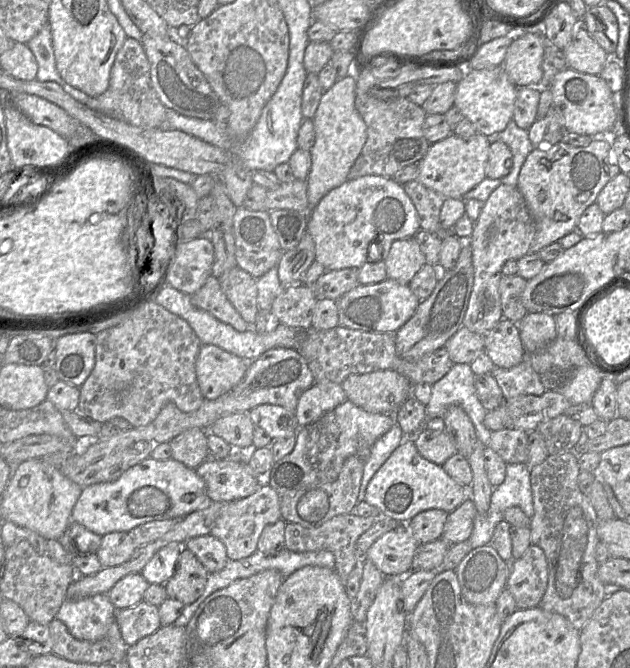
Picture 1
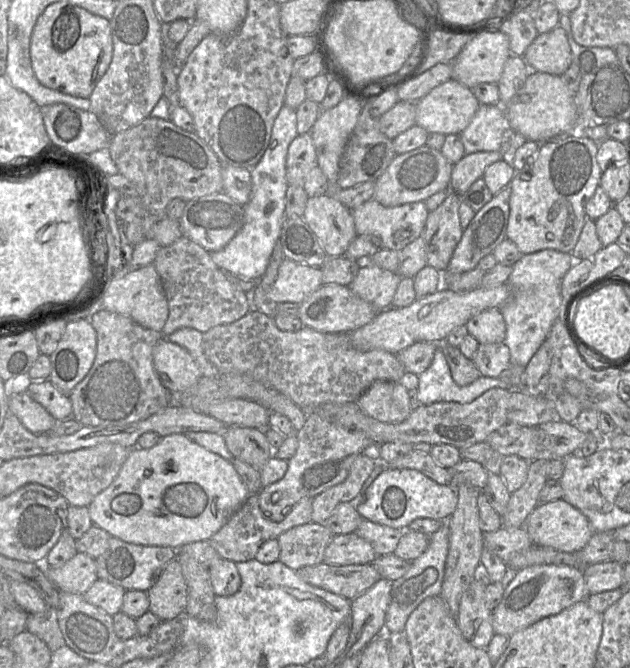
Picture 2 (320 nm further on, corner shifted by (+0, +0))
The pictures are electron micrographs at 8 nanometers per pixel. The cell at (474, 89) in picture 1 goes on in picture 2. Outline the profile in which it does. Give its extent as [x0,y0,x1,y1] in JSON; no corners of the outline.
[416,79,479,135]

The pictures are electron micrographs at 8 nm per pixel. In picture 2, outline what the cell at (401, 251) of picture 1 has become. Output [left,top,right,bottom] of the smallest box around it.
[348,265,401,311]

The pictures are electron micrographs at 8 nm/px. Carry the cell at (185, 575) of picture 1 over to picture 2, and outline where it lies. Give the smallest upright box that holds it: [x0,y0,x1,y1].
[147,558,187,622]

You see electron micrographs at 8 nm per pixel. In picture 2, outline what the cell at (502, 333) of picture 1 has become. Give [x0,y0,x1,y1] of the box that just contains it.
[466,308,506,344]

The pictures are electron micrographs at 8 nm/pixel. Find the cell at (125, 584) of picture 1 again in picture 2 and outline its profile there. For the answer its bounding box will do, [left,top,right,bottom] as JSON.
[83,579,126,616]

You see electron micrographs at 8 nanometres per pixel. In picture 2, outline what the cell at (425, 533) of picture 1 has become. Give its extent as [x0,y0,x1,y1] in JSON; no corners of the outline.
[354,519,403,556]

